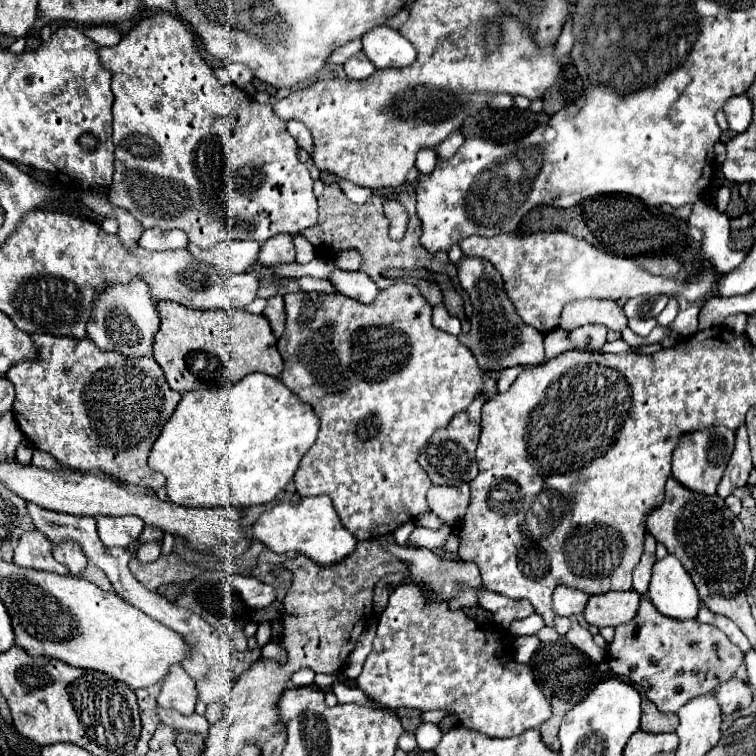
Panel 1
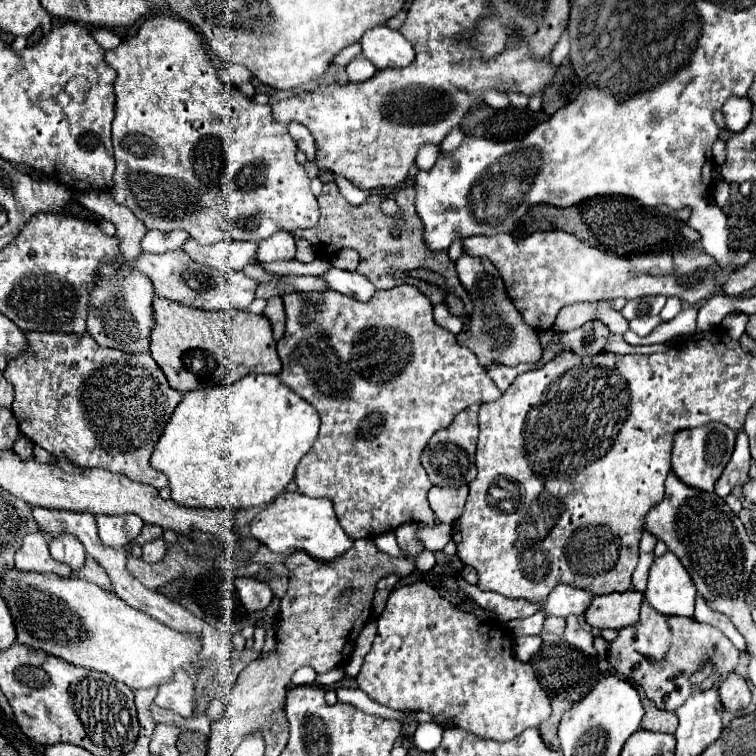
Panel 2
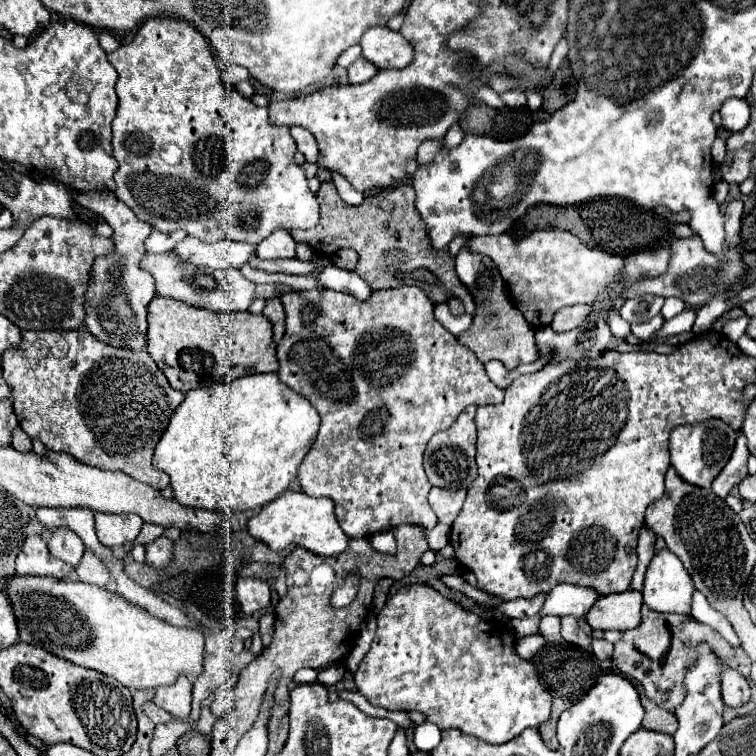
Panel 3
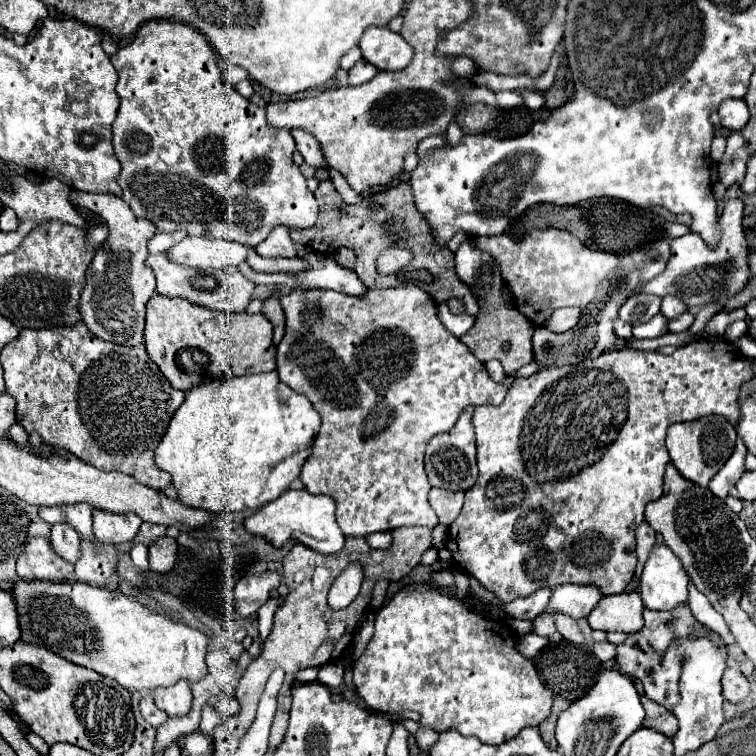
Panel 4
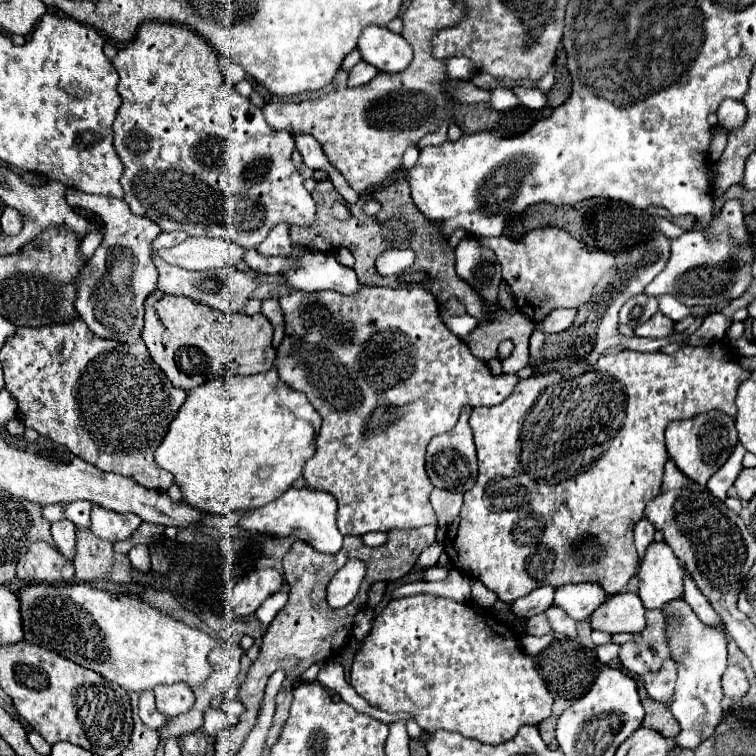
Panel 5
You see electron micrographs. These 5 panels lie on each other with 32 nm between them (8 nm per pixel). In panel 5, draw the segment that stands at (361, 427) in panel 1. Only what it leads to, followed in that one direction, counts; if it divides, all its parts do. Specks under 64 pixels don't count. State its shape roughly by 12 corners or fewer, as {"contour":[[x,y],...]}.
{"contour":[[292,290],[276,368],[322,416],[342,534],[436,524],[426,446],[518,376],[436,298]]}

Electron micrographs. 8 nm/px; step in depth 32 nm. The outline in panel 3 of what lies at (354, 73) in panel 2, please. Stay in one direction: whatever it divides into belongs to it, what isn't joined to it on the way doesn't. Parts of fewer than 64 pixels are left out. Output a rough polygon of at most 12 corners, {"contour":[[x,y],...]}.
{"contour":[[360,56],[348,66],[350,84],[370,80],[378,68]]}

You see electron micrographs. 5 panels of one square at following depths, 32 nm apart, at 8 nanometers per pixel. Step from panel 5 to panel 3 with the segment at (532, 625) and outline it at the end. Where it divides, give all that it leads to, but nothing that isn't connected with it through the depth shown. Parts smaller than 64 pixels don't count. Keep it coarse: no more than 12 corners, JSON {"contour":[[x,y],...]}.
{"contour":[[544,616],[540,634],[558,634],[560,618]]}

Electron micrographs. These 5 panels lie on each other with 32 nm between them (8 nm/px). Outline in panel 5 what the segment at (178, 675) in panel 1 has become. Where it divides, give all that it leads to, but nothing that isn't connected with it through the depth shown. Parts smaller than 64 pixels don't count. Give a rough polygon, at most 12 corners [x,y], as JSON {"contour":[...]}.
{"contour":[[186,684],[156,686],[156,708],[168,718],[194,706]]}

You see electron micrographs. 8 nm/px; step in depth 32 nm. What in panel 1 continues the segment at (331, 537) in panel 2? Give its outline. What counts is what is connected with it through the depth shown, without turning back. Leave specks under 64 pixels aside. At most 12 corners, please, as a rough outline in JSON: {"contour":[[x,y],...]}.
{"contour":[[328,496],[280,500],[254,538],[334,566],[356,550]]}

